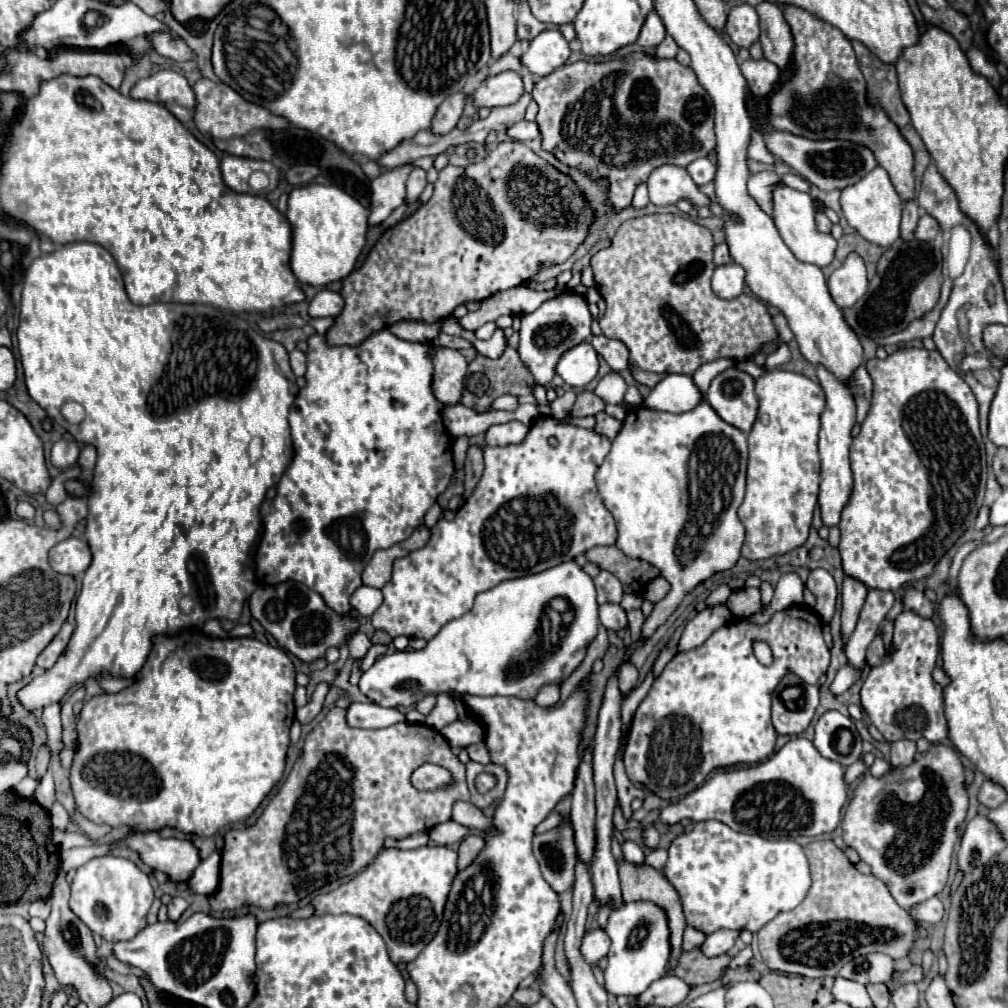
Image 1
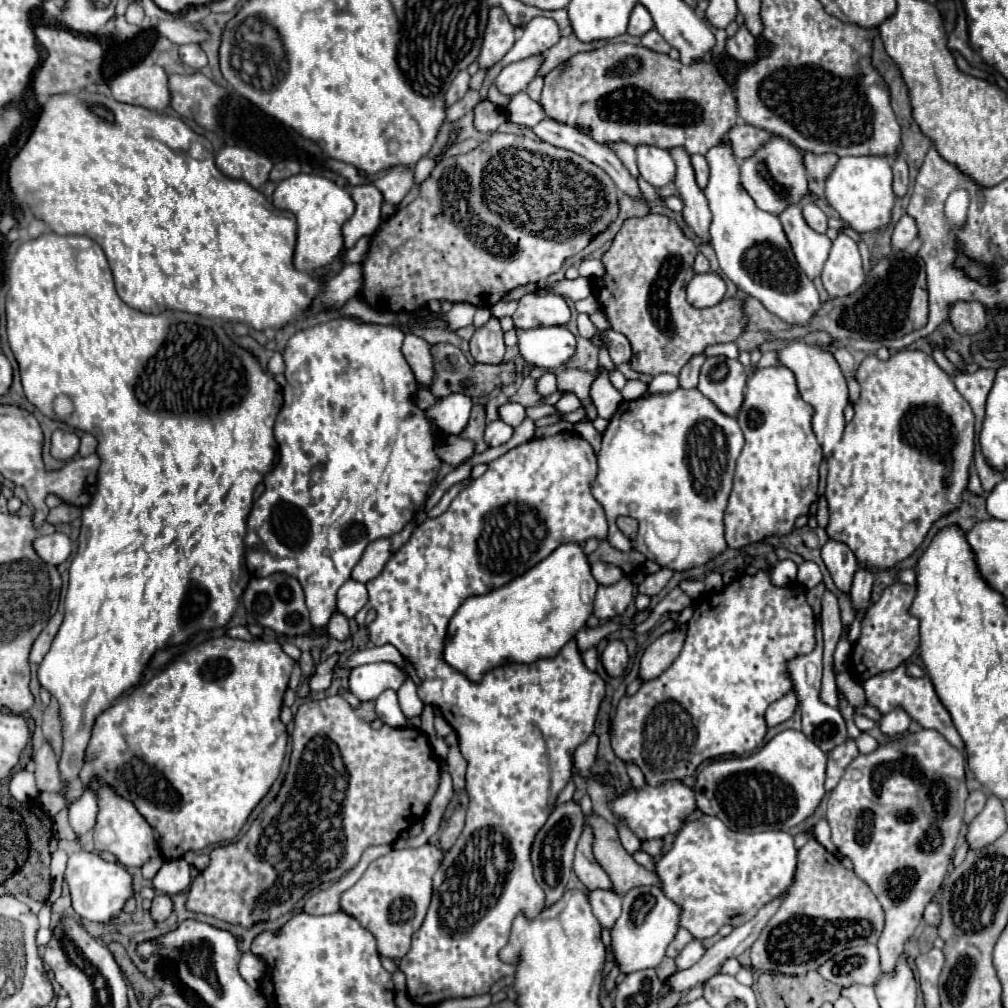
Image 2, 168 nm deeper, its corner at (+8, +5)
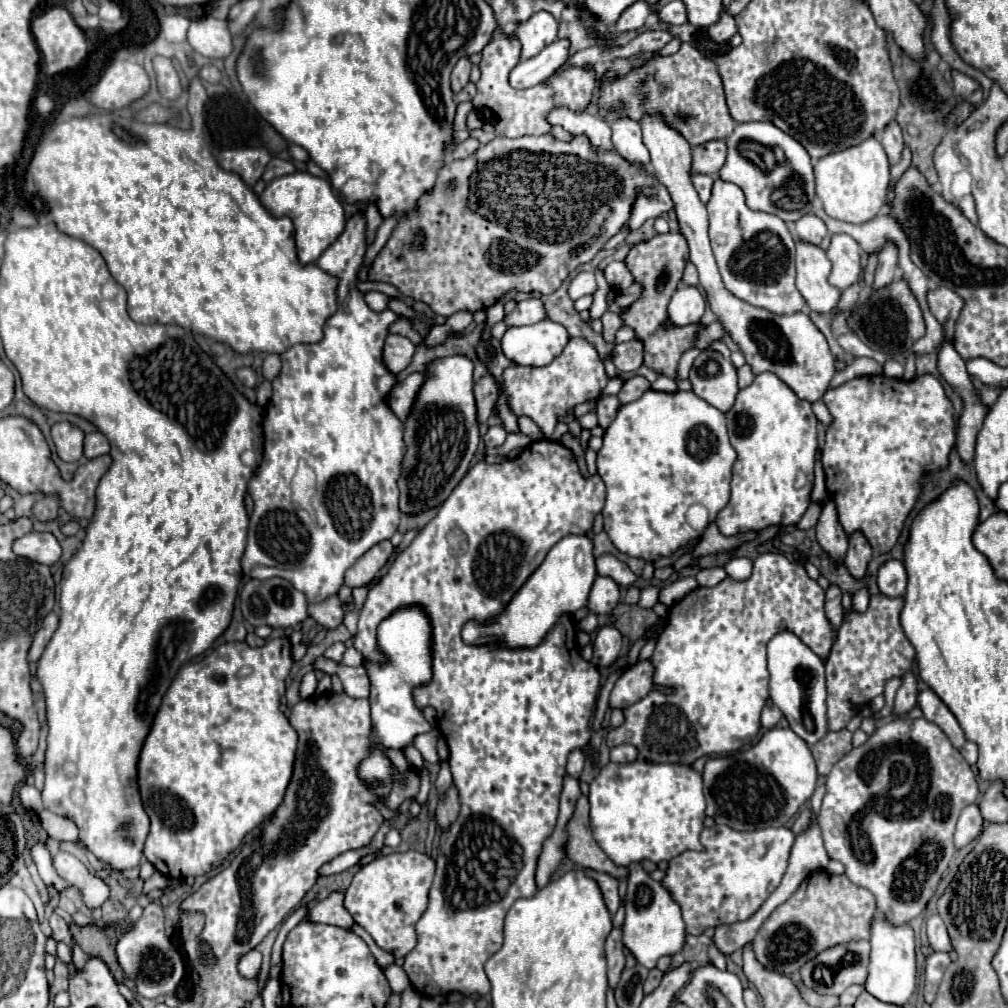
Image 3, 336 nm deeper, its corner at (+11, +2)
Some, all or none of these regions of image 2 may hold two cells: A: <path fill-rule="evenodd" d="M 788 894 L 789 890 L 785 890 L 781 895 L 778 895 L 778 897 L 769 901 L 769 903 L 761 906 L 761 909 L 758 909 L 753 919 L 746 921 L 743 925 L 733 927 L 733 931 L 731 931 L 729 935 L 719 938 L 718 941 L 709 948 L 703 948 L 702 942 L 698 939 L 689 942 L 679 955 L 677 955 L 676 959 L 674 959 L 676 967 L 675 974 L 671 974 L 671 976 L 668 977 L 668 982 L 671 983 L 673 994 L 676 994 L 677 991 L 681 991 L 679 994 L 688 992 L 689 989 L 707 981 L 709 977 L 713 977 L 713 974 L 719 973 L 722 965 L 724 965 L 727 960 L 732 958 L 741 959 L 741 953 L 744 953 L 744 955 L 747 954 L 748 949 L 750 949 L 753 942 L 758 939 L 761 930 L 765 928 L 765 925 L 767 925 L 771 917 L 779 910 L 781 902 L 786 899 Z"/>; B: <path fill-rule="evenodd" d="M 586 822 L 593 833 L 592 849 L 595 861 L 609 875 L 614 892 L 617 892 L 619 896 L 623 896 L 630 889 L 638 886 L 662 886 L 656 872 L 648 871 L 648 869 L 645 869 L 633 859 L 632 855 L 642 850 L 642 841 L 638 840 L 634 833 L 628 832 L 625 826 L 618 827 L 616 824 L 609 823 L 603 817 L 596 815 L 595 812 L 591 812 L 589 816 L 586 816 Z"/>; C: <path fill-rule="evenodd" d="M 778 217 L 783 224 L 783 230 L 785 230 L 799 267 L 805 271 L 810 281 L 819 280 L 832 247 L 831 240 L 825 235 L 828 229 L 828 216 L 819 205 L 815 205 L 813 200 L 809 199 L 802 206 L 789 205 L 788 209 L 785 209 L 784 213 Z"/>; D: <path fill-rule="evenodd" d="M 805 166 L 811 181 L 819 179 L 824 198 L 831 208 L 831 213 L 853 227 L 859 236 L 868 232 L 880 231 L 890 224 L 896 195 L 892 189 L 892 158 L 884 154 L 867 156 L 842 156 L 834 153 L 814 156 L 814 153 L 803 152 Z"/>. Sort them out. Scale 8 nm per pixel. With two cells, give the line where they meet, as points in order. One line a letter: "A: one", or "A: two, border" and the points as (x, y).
A: two, border (706, 948), (696, 963), (689, 968), (675, 972)
B: two, border (618, 827), (617, 832), (620, 843), (631, 855)
C: two, border (802, 206), (802, 218), (815, 231), (824, 234)
D: two, border (838, 157), (829, 171), (822, 184)

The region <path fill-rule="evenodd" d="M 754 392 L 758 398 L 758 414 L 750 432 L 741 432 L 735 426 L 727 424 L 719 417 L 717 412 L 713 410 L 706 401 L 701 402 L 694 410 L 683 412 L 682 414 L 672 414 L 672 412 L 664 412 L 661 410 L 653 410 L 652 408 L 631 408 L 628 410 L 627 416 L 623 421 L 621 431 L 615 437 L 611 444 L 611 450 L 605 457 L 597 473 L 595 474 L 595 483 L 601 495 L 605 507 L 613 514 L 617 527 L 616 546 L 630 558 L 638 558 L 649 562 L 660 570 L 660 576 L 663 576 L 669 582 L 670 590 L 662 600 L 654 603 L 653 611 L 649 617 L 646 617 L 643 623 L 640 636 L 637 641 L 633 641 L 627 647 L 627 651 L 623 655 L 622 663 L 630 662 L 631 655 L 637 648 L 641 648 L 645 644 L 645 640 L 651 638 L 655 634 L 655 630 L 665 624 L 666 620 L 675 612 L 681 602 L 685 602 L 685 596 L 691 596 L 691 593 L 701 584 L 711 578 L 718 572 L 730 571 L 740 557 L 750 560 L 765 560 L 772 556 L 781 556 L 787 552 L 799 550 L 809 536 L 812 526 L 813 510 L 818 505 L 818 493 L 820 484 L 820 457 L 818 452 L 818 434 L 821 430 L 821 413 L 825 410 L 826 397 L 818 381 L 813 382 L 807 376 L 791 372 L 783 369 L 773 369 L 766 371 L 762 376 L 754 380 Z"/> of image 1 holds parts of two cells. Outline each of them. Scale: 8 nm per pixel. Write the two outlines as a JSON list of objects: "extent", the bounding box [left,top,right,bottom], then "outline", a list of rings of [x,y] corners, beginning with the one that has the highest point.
[{"extent":[738,369,826,560],"outline":[[[783,369],[766,371],[754,380],[754,392],[758,398],[758,414],[753,428],[748,432],[748,465],[746,493],[739,506],[738,516],[745,526],[746,535],[741,547],[742,557],[765,560],[799,550],[809,536],[813,510],[818,505],[820,484],[820,457],[818,434],[821,430],[821,413],[825,410],[826,397],[818,381]]]},{"extent":[595,401,747,663],"outline":[[[706,401],[682,414],[647,407],[628,410],[609,454],[597,469],[595,483],[605,507],[615,518],[618,533],[616,546],[626,556],[656,566],[660,576],[669,582],[670,590],[662,600],[654,603],[638,640],[627,647],[622,663],[630,662],[633,652],[666,623],[681,602],[685,602],[687,594],[691,596],[699,584],[718,572],[729,572],[737,564],[746,535],[738,510],[746,493],[747,465],[747,433],[727,424]]]}]

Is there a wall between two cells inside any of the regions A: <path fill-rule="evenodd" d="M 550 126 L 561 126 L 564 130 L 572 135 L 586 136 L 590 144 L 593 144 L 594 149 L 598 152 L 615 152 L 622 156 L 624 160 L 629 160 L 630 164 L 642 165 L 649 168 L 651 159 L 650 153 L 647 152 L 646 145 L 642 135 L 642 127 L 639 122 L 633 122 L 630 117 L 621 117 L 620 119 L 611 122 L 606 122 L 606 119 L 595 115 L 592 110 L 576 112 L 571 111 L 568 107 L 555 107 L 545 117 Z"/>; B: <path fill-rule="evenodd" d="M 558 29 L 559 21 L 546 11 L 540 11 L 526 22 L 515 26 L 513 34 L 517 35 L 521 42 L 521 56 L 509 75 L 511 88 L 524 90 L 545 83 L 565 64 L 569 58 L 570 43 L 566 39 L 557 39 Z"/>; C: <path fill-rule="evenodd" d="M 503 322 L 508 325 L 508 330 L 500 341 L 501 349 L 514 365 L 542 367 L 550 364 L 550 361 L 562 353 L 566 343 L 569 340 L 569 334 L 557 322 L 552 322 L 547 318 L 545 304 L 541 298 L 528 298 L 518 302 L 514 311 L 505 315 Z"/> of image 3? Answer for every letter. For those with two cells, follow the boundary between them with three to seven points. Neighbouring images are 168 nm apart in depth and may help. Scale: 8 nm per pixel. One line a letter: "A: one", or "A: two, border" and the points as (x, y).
A: two, border (610, 124), (610, 141), (615, 151)
B: two, border (557, 39), (534, 55), (520, 61)
C: two, border (546, 318), (528, 325), (512, 325), (509, 327)

